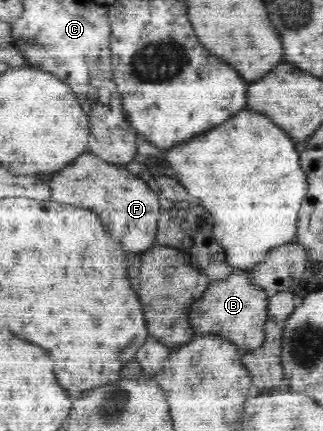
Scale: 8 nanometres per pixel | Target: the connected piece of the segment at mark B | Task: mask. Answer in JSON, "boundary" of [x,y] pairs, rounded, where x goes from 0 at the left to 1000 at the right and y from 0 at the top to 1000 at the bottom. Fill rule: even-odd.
{"boundary":[[[734,629],[678,652],[647,652],[632,682],[585,717],[585,749],[598,777],[678,777],[740,805],[740,814],[783,814],[820,796],[820,749],[830,742],[833,687],[814,668],[789,666],[777,636]]]}

